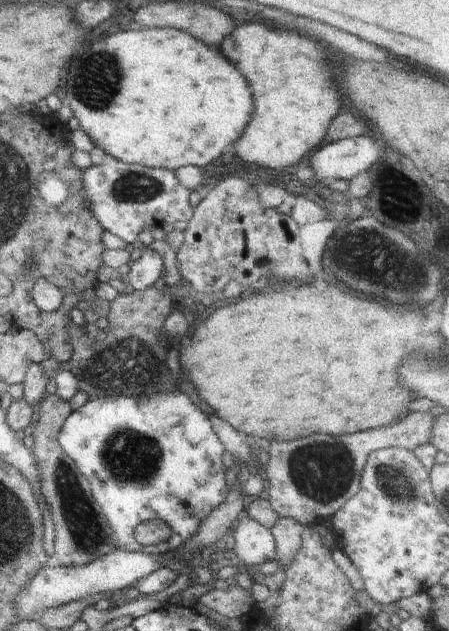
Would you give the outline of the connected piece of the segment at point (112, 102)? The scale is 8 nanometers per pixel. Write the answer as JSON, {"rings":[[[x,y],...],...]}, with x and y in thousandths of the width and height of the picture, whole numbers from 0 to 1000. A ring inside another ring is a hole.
{"rings":[[[316,43],[312,49],[267,49],[267,52],[236,55],[232,62],[192,74],[183,81],[183,87],[174,87],[156,103],[151,128],[147,128],[147,157],[151,157],[151,170],[176,192],[178,204],[232,242],[287,260],[312,260],[334,266],[365,266],[383,271],[414,261],[434,261],[448,268],[459,265],[490,249],[508,230],[517,230],[535,217],[535,211],[543,208],[543,201],[561,189],[561,144],[557,144],[543,119],[535,119],[535,113],[521,106],[521,100],[486,74],[463,74],[445,62],[437,62],[437,59],[428,59],[410,49],[392,49],[392,46],[376,43]]]}

